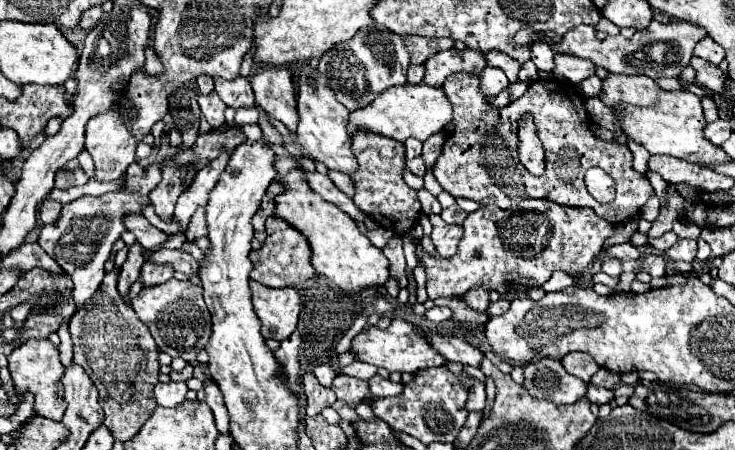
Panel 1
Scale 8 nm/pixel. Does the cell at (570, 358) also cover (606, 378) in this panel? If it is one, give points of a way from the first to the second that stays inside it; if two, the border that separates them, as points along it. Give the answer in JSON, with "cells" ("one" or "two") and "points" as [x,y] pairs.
{"cells":"two","points":[[590,382],[591,377],[595,373],[597,373],[597,371],[599,371],[600,368]]}

